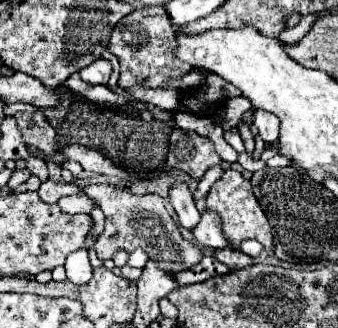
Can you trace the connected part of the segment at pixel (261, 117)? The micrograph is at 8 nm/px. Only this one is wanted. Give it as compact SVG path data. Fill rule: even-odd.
M255 110L253 122L259 128L259 136L263 138L265 144L273 144L279 138L279 120L271 112L265 110Z

